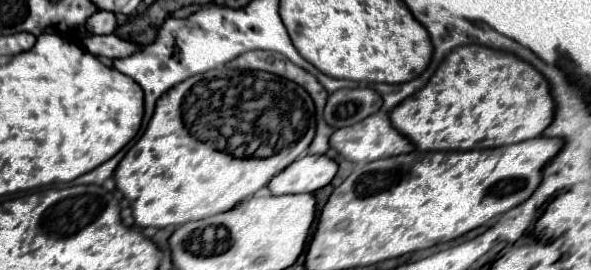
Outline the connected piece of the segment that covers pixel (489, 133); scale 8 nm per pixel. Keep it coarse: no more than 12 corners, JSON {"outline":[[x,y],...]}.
{"outline":[[463,45],[391,111],[417,151],[533,139],[547,79]]}

